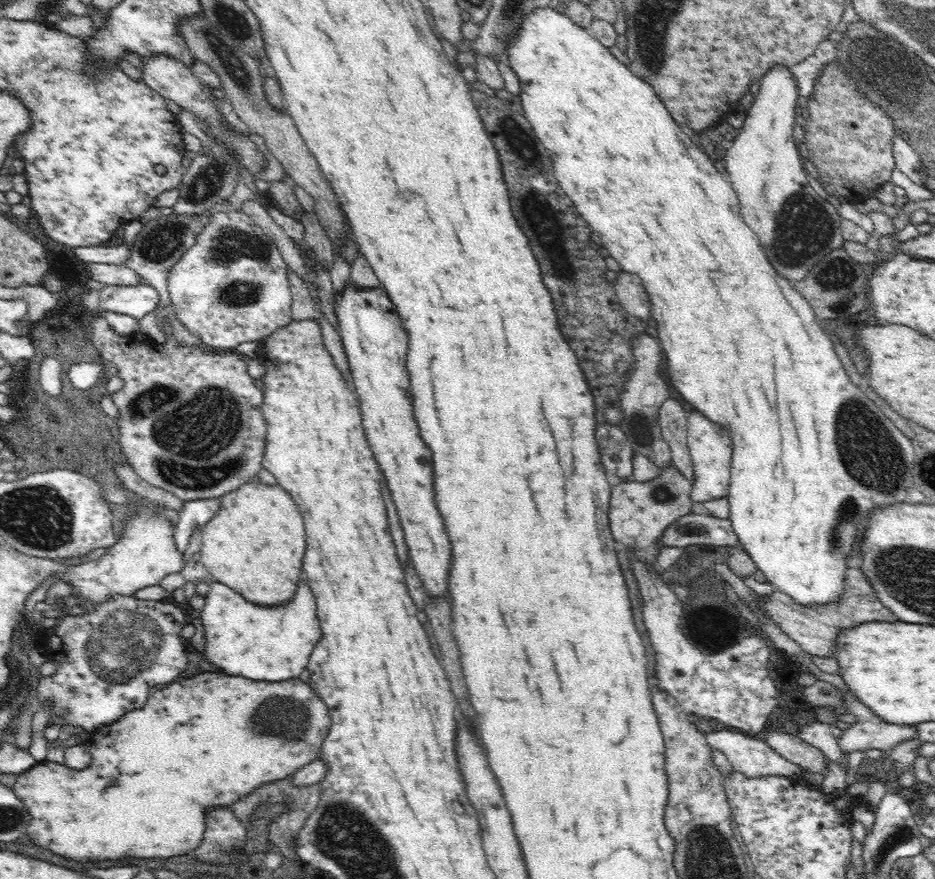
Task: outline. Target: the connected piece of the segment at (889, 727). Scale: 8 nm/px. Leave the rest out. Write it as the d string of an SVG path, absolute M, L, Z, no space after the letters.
M842 691L844 706L856 716L856 722L838 737L838 746L844 754L851 751L890 750L900 741L916 739L916 725L900 725L884 721L872 709L864 706L855 698L848 698Z

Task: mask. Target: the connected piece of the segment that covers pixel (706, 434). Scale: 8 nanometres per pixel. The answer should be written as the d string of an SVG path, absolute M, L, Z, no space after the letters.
M687 412L687 414L686 431L688 431L688 436L686 436L686 442L688 442L688 453L692 459L694 480L691 482L691 500L702 503L706 500L722 498L722 496L728 495L728 486L730 486L729 464L732 454L734 454L732 437L718 424L704 419L704 414L699 414L699 412Z

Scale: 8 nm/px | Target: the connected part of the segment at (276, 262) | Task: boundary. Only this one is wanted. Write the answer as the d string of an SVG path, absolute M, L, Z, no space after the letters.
M230 208L220 211L215 210L212 213L210 222L205 224L205 227L199 232L194 244L190 245L176 261L176 264L171 266L171 271L167 276L167 289L172 300L170 306L172 306L179 324L184 325L190 333L200 337L202 341L206 341L210 347L232 347L233 349L234 347L241 346L242 342L260 343L267 336L276 333L279 328L293 320L290 312L291 296L288 284L288 271L288 265L281 257L279 246L243 210L236 211Z

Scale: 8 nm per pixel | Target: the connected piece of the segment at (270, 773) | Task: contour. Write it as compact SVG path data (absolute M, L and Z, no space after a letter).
M198 672L192 678L177 678L164 688L153 688L144 706L128 710L120 720L106 725L106 732L94 734L92 740L84 746L90 753L91 763L85 769L74 769L56 762L40 762L34 768L28 768L17 776L11 785L13 793L22 801L27 810L29 831L26 840L40 846L41 850L50 850L58 856L70 860L118 860L119 858L168 858L189 854L202 840L206 826L207 813L213 807L231 805L242 799L250 791L262 784L274 780L288 778L297 768L312 762L319 747L319 736L327 725L328 709L321 698L307 686L304 679L288 679L285 681L257 681L242 678L238 675L214 674L214 672Z

